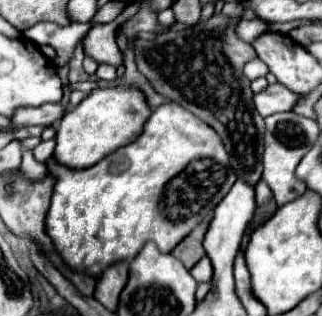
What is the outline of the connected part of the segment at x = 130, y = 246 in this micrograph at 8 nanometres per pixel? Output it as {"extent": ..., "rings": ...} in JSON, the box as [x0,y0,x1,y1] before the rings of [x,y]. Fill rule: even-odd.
{"extent":[46,102,235,276],"rings":[[[167,102],[159,106],[147,120],[143,134],[131,144],[107,154],[91,168],[75,170],[59,164],[53,156],[46,166],[57,176],[51,206],[47,212],[47,234],[55,250],[73,270],[99,276],[109,264],[119,260],[133,260],[147,240],[153,240],[161,252],[171,252],[191,228],[195,228],[207,212],[211,212],[235,184],[235,172],[229,166],[229,154],[223,140],[195,114],[187,112],[181,104]]]}

